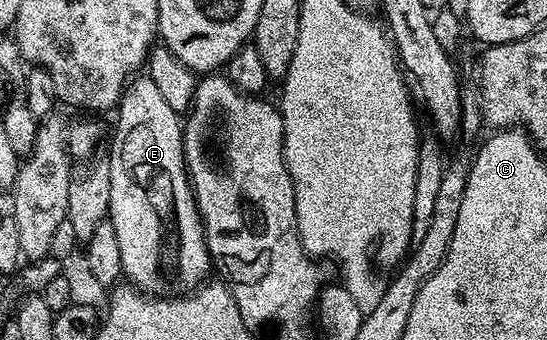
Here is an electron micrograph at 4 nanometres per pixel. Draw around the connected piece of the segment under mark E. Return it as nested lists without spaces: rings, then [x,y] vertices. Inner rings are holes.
[[[146,75],[137,76],[125,85],[114,116],[116,127],[110,145],[110,157],[106,159],[110,171],[108,220],[118,237],[122,274],[149,297],[183,297],[191,294],[209,280],[208,272],[213,272],[214,266],[185,167],[181,118]]]

